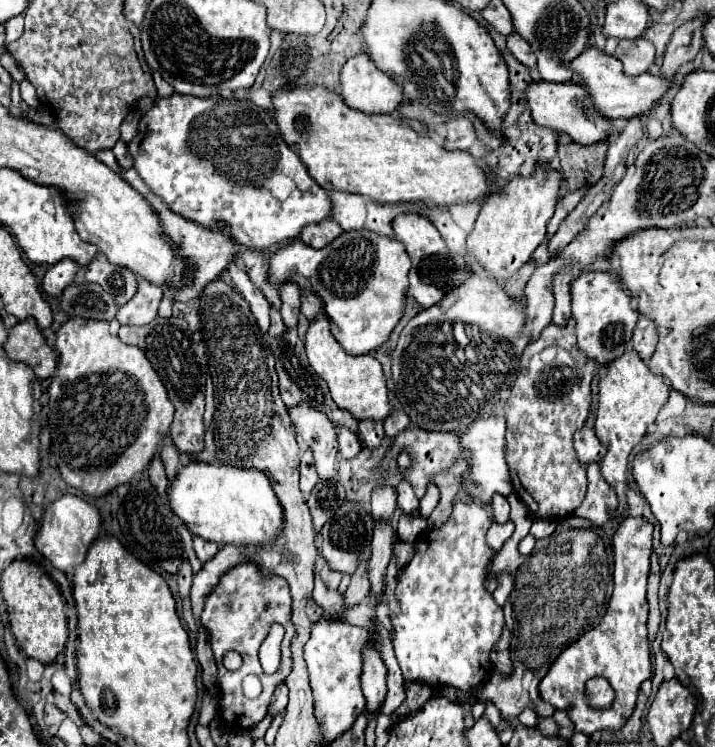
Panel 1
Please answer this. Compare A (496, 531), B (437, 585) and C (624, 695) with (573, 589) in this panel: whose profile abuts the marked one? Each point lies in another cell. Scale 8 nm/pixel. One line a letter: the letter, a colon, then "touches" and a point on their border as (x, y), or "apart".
A: touches (508, 537)
B: touches (484, 681)
C: touches (575, 640)

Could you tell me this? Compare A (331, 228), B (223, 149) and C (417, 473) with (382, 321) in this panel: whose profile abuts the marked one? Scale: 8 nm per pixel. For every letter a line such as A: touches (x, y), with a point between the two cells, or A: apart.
A: touches (319, 248)
B: touches (290, 239)
C: apart

